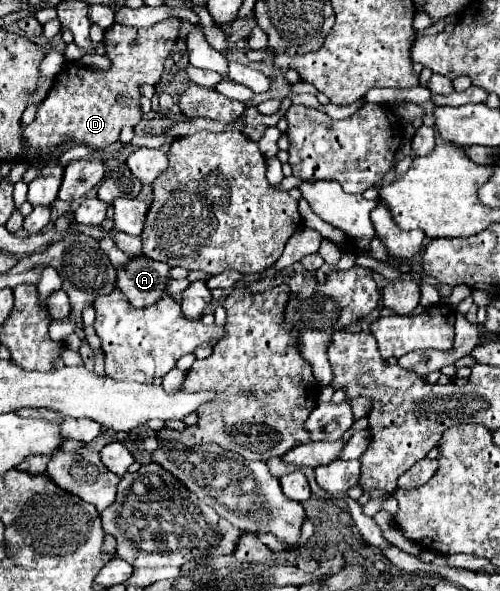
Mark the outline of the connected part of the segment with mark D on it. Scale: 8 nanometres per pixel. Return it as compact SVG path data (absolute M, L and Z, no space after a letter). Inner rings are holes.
M167 18L163 22L157 22L151 28L133 28L133 26L121 26L113 24L109 30L105 30L105 44L107 44L107 58L113 62L113 68L109 72L83 68L75 62L65 62L63 70L57 74L55 84L47 98L39 104L37 116L29 126L23 126L25 140L31 150L39 152L45 148L57 148L67 140L83 142L89 148L105 148L119 140L119 132L123 126L135 126L141 120L139 110L139 84L157 84L161 80L161 74L165 70L165 60L169 58L173 44L179 36L179 20ZM117 96L127 96L127 100L117 102Z

